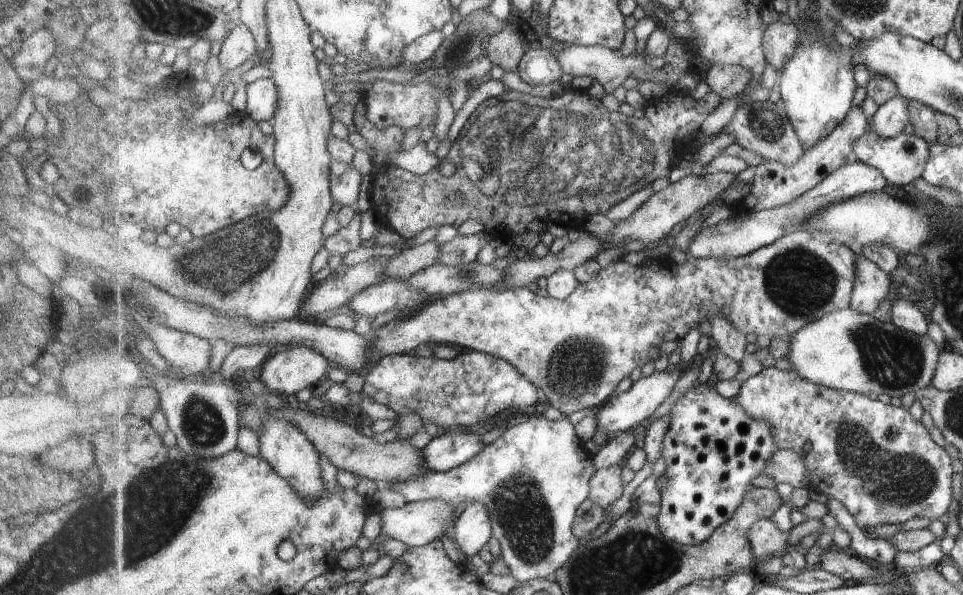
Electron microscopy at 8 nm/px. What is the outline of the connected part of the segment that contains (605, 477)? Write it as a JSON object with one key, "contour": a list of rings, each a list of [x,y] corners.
{"contour":[[[622,465],[597,469],[591,480],[589,500],[593,500],[597,506],[606,509],[611,504],[615,504],[623,496],[623,488],[625,488],[622,474]]]}

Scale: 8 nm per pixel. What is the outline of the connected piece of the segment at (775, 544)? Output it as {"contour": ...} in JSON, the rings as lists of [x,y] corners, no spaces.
{"contour":[[[770,519],[759,520],[753,524],[749,532],[749,542],[755,555],[755,559],[765,559],[775,554],[788,552],[789,536],[783,532],[775,522]]]}

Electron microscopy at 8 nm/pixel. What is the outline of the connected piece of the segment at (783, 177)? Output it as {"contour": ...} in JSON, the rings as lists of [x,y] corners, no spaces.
{"contour":[[[859,105],[851,109],[850,115],[845,122],[835,129],[831,136],[827,136],[821,144],[815,148],[805,150],[803,158],[791,166],[785,168],[779,162],[764,161],[755,167],[755,174],[752,178],[753,190],[740,202],[731,206],[730,218],[736,218],[741,214],[755,214],[762,210],[777,208],[791,204],[796,198],[803,196],[815,186],[819,186],[823,180],[827,180],[831,174],[835,174],[841,166],[857,160],[855,157],[855,142],[867,133],[870,129],[869,118],[865,116],[863,108]]]}

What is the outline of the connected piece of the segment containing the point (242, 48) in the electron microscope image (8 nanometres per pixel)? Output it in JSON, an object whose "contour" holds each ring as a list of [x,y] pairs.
{"contour":[[[241,23],[223,41],[218,58],[226,70],[233,70],[257,52],[256,38],[248,26]]]}

